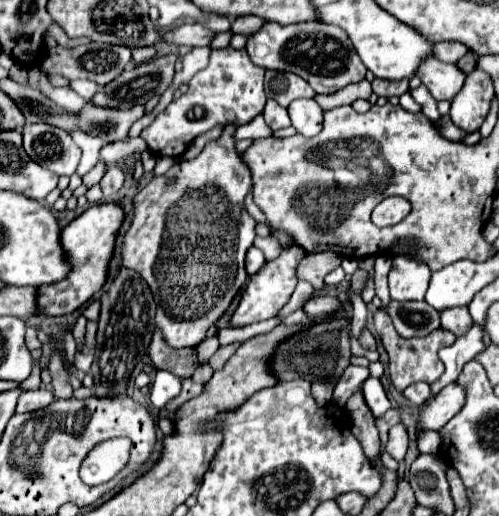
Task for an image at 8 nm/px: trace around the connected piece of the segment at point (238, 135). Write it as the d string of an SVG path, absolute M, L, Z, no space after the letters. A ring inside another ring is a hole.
M257 115L251 123L247 125L241 125L235 129L233 133L233 139L235 141L241 141L241 139L259 139L259 137L271 137L273 131L263 123L263 117Z

